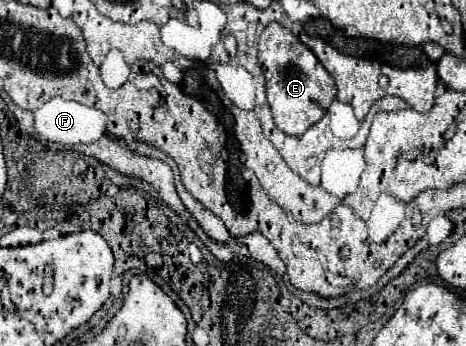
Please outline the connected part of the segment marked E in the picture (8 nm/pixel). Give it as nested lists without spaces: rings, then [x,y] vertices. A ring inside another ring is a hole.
[[[270,23],[258,39],[258,63],[266,77],[266,97],[276,127],[286,135],[302,135],[316,125],[336,97],[336,83],[316,55],[284,25]]]

